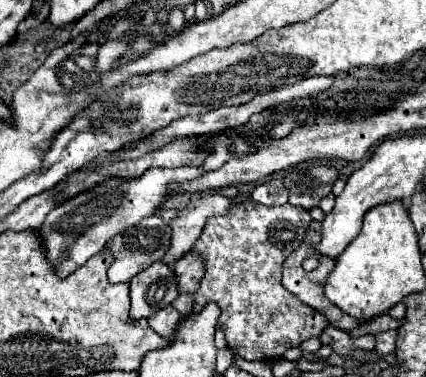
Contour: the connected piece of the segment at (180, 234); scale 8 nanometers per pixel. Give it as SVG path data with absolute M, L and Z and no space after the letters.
M214 194L214 196L202 198L202 200L192 200L170 222L170 226L172 226L172 246L166 252L166 256L162 258L162 262L172 264L174 260L184 256L186 252L190 252L194 242L198 240L202 228L206 226L208 218L228 214L230 206L234 206L238 202L240 202L240 196L228 198L228 196L222 196L222 194Z

